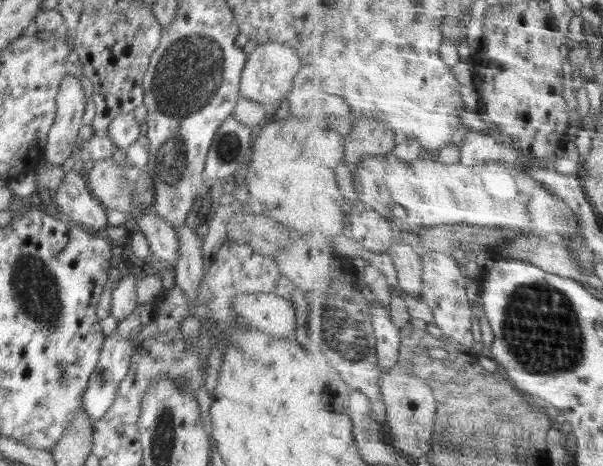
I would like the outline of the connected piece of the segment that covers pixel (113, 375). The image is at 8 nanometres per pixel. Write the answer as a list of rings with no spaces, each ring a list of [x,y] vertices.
[[[137,305],[127,318],[118,322],[115,332],[106,338],[96,369],[89,376],[88,385],[82,400],[83,410],[90,416],[91,420],[96,421],[108,412],[115,400],[117,389],[121,381],[126,377],[130,367],[132,353],[137,349],[138,337],[149,323],[152,322],[152,305]]]

